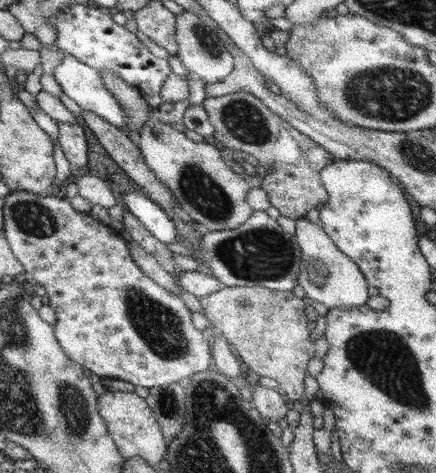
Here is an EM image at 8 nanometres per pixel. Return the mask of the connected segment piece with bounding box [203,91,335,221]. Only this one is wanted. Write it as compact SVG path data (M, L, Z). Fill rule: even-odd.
M238 91L219 97L206 97L203 102L209 120L215 128L218 144L248 152L266 168L261 187L268 194L270 204L278 208L280 215L298 221L316 208L320 202L328 202L328 193L320 174L330 165L334 156L319 143L284 122L261 99L248 91Z

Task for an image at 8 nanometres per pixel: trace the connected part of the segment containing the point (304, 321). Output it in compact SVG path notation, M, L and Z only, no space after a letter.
M260 285L222 286L218 292L199 297L199 301L212 324L210 331L226 337L253 378L272 378L280 385L287 401L302 400L308 362L314 358L316 348L310 342L308 318L300 298L292 291L275 291Z

